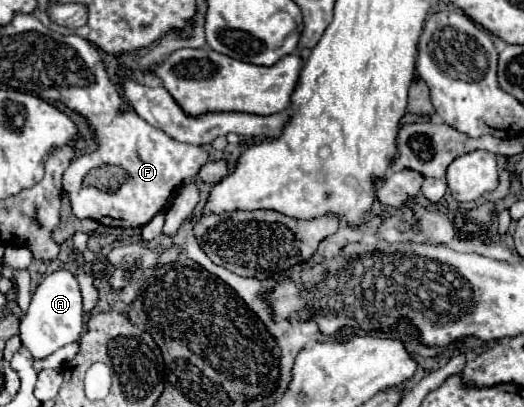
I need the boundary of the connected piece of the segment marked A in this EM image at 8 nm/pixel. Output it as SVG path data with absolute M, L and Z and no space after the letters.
M55 269L49 273L31 297L29 311L21 321L19 333L23 341L23 349L31 353L33 359L45 359L63 345L79 341L83 333L83 309L81 309L81 291L75 275L67 269Z

